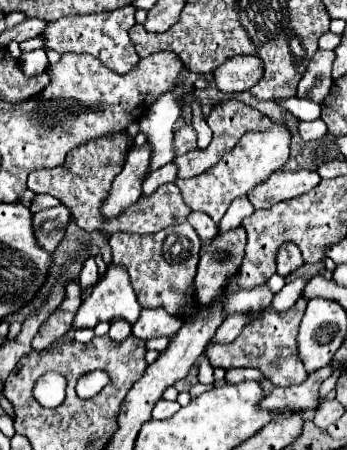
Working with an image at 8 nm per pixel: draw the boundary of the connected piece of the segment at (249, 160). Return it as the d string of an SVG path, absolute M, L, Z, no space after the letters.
M274 124L270 130L264 132L248 132L244 138L236 144L234 150L230 150L212 170L206 170L204 174L198 174L188 180L176 180L178 188L182 190L184 202L192 210L206 212L214 222L220 222L226 214L230 202L234 198L246 196L254 186L268 180L268 176L284 166L290 152L290 134L284 126Z

